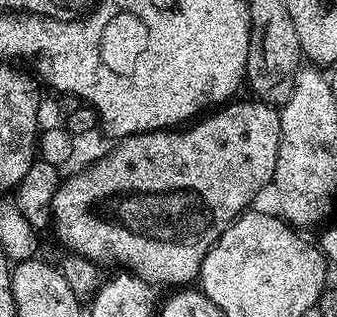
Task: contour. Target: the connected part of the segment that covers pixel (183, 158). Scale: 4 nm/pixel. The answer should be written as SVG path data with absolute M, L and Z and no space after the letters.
M258 99L250 100L236 100L234 103L228 104L226 107L207 115L212 115L212 117L204 116L202 118L204 121L200 125L192 124L190 127L183 127L178 131L155 129L152 133L138 133L132 137L122 138L116 144L119 146L112 153L105 154L96 165L91 165L88 169L83 169L80 173L73 174L68 181L66 178L60 184L59 190L56 191L51 211L54 228L59 228L59 233L63 236L64 243L68 245L67 249L72 254L85 256L96 263L113 260L121 261L127 264L124 266L127 266L136 276L143 278L148 283L160 281L163 285L175 285L171 287L190 286L198 278L205 255L209 255L209 251L217 243L217 239L221 239L221 235L239 218L240 213L252 208L251 200L266 185L270 186L275 179L275 169L277 168L277 159L279 158L279 144L281 143L279 109L274 105L268 105L265 101Z

